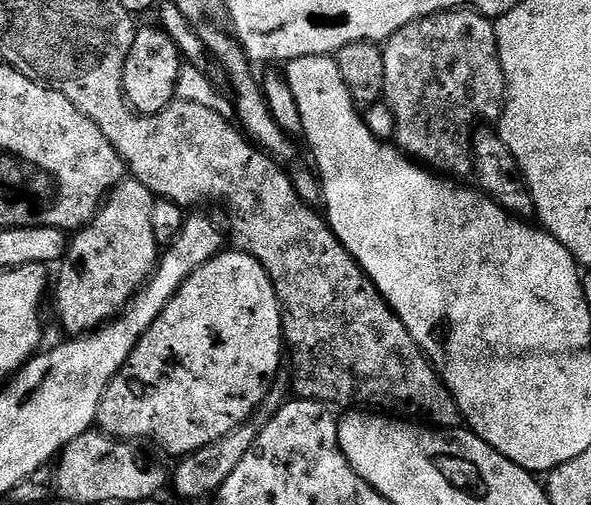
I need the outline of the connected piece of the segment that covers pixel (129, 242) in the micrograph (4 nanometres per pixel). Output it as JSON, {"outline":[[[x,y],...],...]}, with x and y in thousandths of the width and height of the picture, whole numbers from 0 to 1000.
{"outline":[[[210,354],[188,376],[161,424],[161,436],[118,471],[112,503],[96,525],[100,550],[90,556],[90,588],[93,580],[100,636],[113,663],[137,667],[196,634],[230,580],[254,556],[272,515],[272,489],[259,473],[259,402],[264,394],[262,384],[254,382],[237,358]]]}

